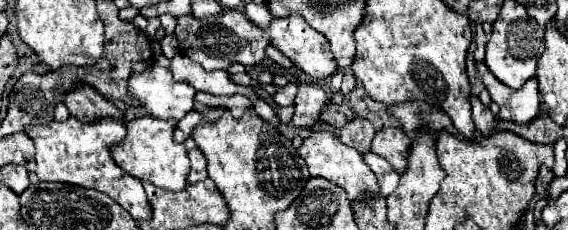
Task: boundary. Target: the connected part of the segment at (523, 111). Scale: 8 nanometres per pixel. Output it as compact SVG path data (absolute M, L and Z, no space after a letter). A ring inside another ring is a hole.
M477 61L475 65L483 85L491 93L491 99L501 107L499 119L517 121L517 123L527 123L535 119L541 107L541 97L539 97L539 87L535 77L531 77L521 89L511 91L511 87L503 87L503 83L499 83L499 79L495 79L491 71L487 71L483 61Z

